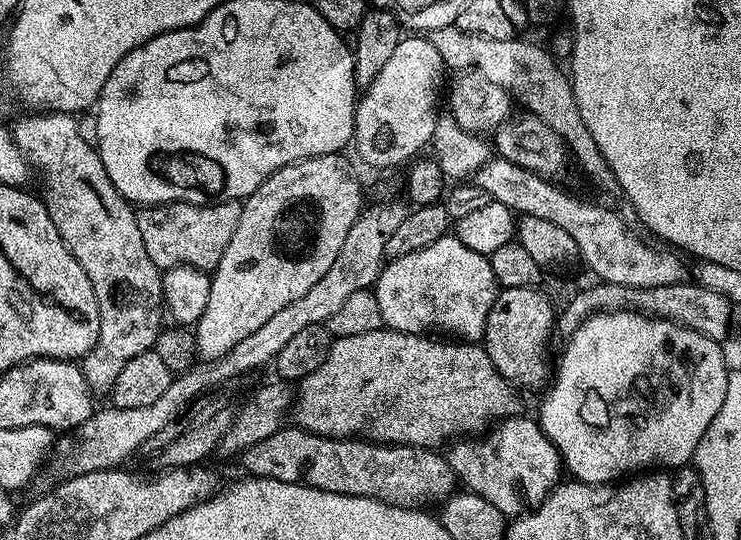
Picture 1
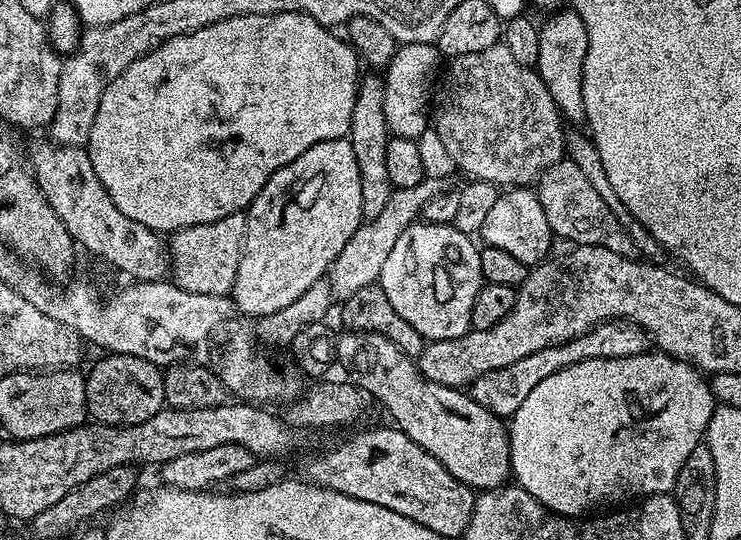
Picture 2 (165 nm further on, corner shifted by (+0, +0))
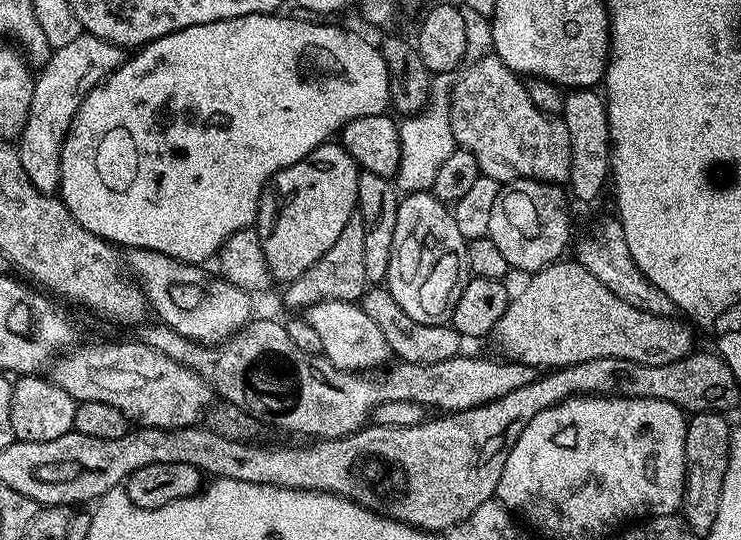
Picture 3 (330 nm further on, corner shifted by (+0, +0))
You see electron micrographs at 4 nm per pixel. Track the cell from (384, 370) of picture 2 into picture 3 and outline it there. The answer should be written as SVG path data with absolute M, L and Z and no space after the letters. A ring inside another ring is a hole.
M337 300L320 302L310 306L303 313L302 319L310 322L310 327L322 342L322 355L334 366L338 366L338 370L368 374L383 369L389 363L386 338L382 335L382 330L378 330L377 324L366 315L366 310L360 308L359 303Z

